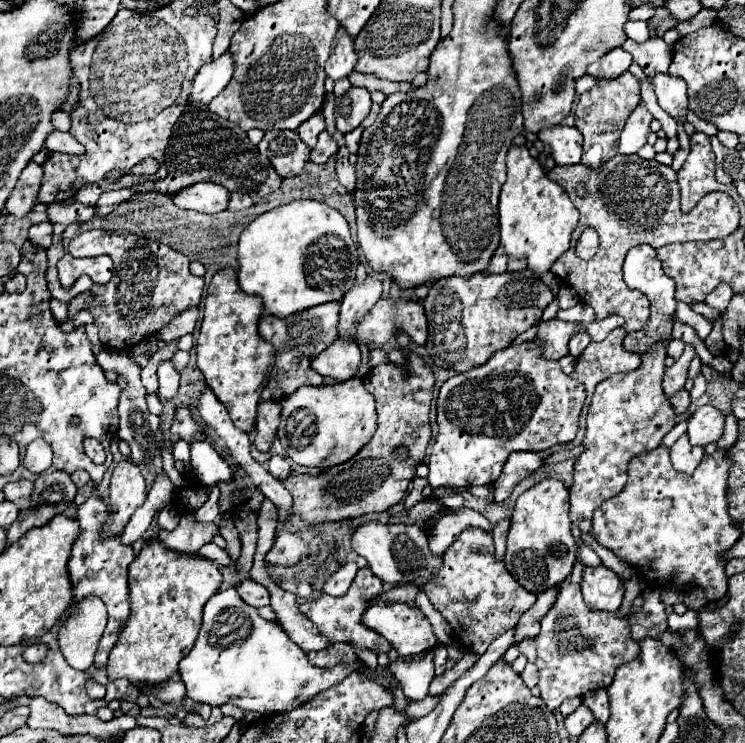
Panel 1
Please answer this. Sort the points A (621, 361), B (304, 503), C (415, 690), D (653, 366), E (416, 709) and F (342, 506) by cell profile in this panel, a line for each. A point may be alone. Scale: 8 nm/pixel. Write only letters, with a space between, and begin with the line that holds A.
A
B F
C
D
E

